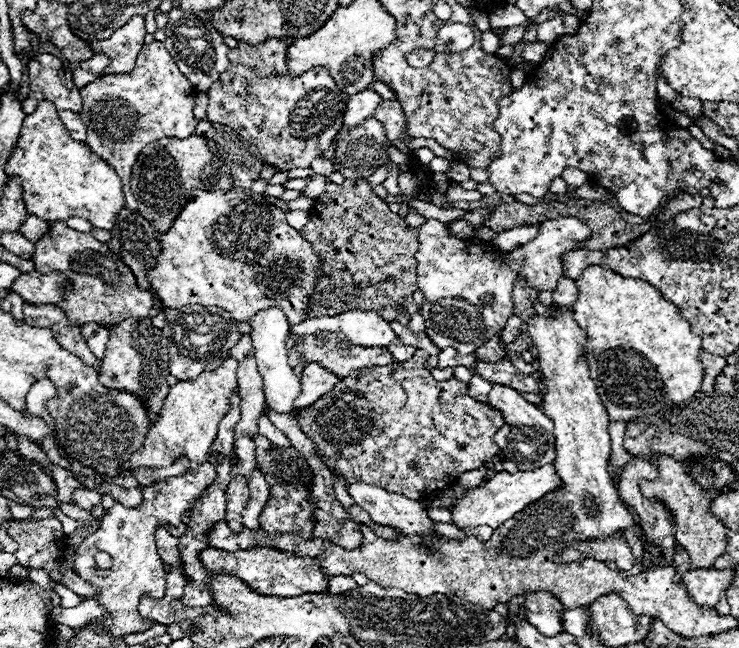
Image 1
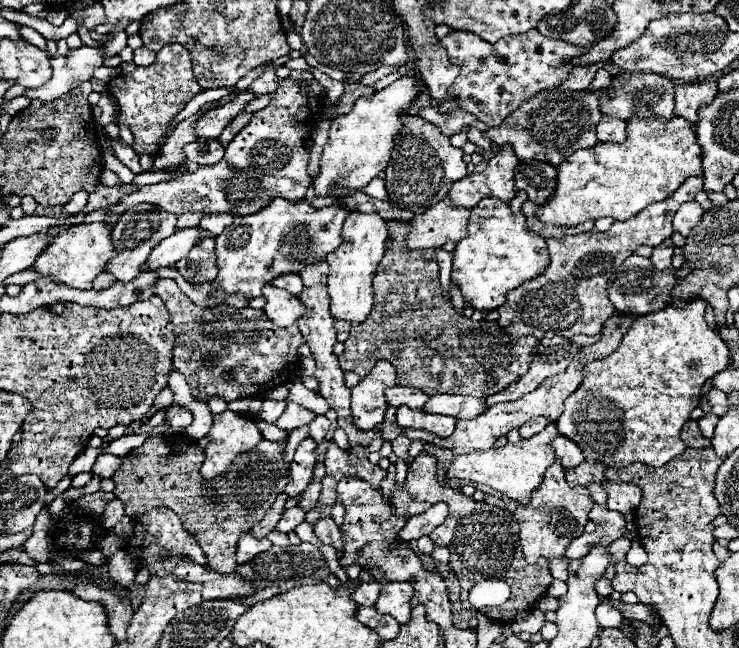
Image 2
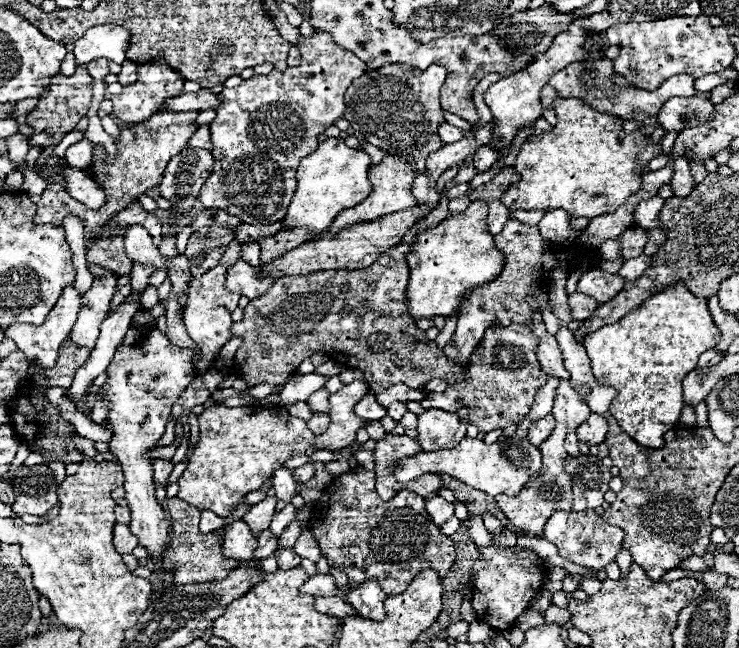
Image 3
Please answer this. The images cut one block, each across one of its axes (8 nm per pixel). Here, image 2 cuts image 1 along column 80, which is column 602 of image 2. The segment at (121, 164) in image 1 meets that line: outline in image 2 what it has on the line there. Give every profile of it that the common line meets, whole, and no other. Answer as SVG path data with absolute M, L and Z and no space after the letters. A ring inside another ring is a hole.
M580 90L580 92L540 92L520 104L508 118L504 118L502 126L490 128L486 138L496 142L498 146L510 144L520 160L544 160L552 166L560 166L572 152L580 148L596 146L596 126L602 122L600 110L600 96L606 90Z

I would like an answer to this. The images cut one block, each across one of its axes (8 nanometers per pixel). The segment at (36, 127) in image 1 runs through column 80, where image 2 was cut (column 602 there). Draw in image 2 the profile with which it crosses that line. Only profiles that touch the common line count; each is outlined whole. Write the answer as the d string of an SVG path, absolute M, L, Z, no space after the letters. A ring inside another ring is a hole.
M660 116L644 120L632 118L628 120L628 138L624 144L600 142L594 148L578 150L570 158L566 158L566 162L558 168L558 186L552 200L544 206L538 206L538 220L558 226L578 226L586 220L598 218L628 220L652 202L672 196L672 192L680 188L684 178L690 176L702 176L702 148L696 140L694 126L686 120L680 120L678 116L672 120L664 120Z

